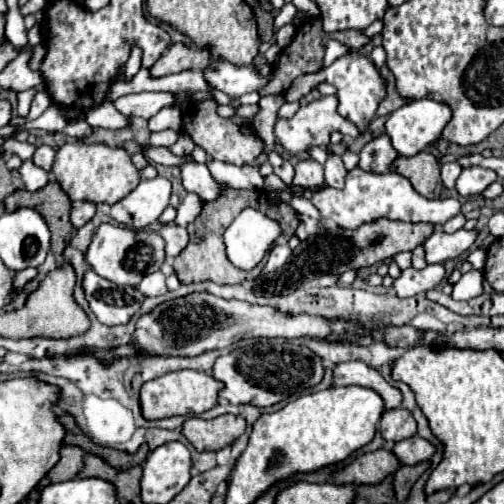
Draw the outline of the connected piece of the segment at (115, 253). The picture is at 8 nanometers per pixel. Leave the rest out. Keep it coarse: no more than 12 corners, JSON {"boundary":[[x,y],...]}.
{"boundary":[[101,224],[85,260],[101,278],[137,286],[165,260],[163,238]]}

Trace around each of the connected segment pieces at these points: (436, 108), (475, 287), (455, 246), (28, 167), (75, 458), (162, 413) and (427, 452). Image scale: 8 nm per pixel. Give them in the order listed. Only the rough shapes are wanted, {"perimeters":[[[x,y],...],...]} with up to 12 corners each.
{"perimeters":[[[411,100],[387,120],[401,156],[415,156],[441,138],[451,108]],[[471,270],[453,286],[453,300],[483,292],[483,272]],[[475,230],[445,234],[423,244],[427,264],[459,258],[475,242]],[[23,160],[19,174],[25,190],[39,190],[49,182],[43,168]],[[61,446],[47,474],[52,483],[73,480],[83,468],[79,446]],[[177,370],[143,384],[145,420],[211,410],[223,388],[207,372]],[[419,436],[395,442],[391,452],[401,464],[419,464],[435,446]]]}

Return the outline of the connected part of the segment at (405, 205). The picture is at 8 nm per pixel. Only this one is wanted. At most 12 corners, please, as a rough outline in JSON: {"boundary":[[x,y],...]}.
{"boundary":[[353,168],[311,202],[341,228],[377,218],[445,224],[455,198],[429,200],[395,172]]}

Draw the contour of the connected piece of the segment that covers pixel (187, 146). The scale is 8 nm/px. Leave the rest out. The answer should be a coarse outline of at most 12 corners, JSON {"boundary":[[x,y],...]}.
{"boundary":[[181,134],[169,150],[175,156],[191,154],[195,148],[187,134]]}

